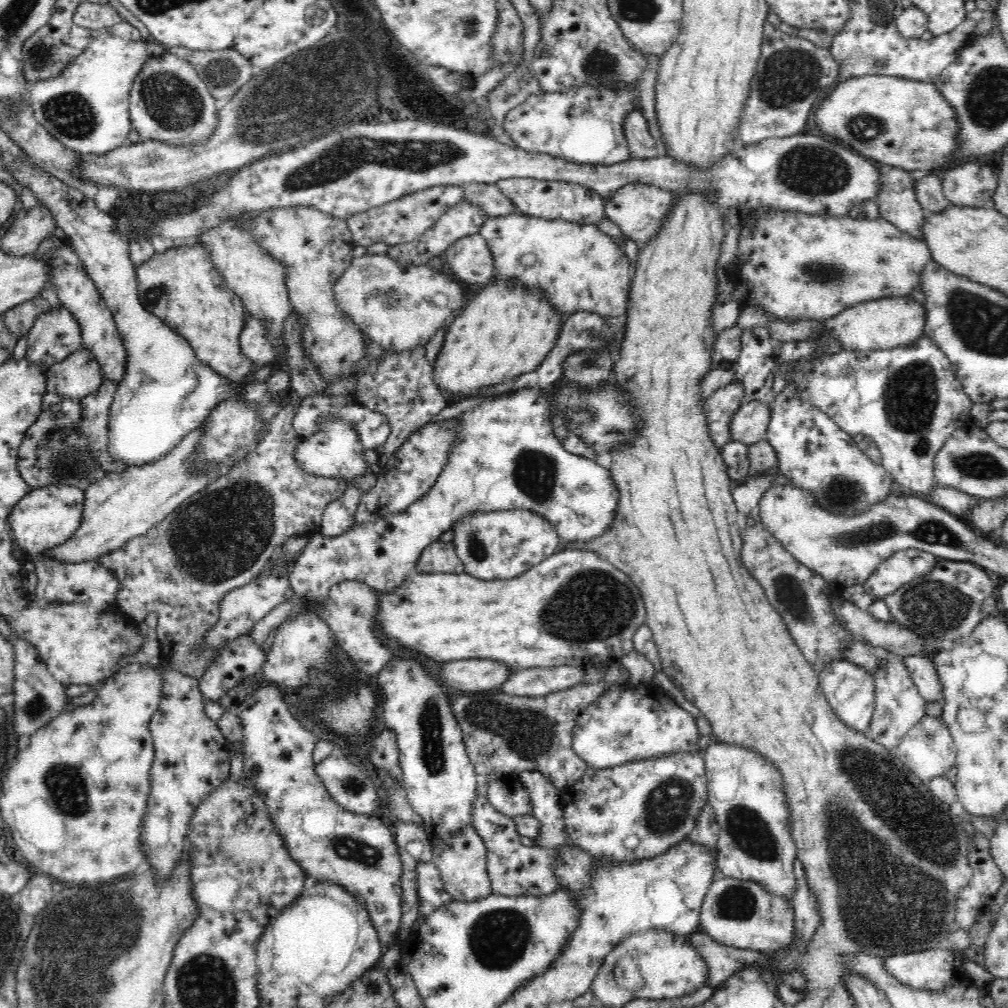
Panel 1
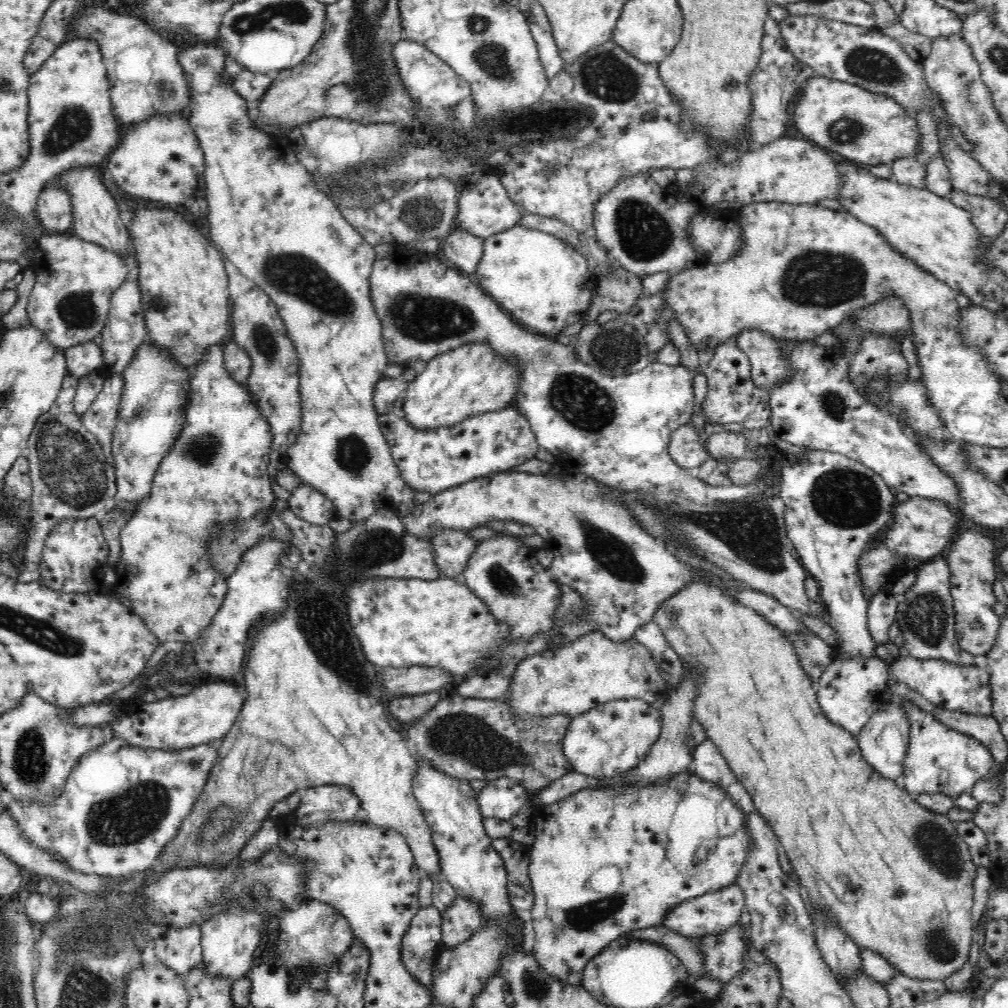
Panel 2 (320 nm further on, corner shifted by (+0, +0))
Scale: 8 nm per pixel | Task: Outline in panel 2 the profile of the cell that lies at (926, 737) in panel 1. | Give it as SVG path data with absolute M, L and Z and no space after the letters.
M903 700L901 708L910 725L908 754L902 770L906 791L918 795L924 792L945 794L956 800L960 794L970 792L978 780L991 775L996 764L992 753L982 742L942 724L934 715L922 711L912 701Z

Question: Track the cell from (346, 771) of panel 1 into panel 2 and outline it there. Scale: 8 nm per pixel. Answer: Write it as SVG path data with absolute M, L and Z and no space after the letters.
M332 784L314 786L301 790L299 795L301 801L294 811L294 824L310 826L324 820L352 821L362 814L359 798L346 787Z

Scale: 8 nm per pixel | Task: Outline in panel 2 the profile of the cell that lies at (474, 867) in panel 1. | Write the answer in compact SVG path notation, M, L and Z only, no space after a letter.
M459 897L442 913L442 940L446 948L466 942L484 924L479 904Z

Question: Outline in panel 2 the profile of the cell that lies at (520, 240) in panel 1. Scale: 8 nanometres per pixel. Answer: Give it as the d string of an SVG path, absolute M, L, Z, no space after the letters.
M522 225L508 228L504 232L489 236L483 242L483 255L478 263L476 282L480 284L499 306L514 321L522 322L538 334L561 333L570 324L583 320L590 308L598 286L598 277L589 271L585 256L574 250L566 241L550 233L540 232Z

